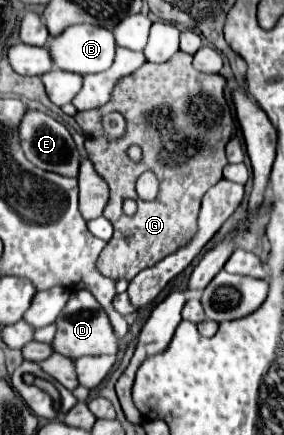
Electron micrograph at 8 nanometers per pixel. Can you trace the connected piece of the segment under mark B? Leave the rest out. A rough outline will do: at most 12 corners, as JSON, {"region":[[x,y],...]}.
{"region":[[73,25],[49,39],[53,69],[99,73],[115,57],[113,33]]}

